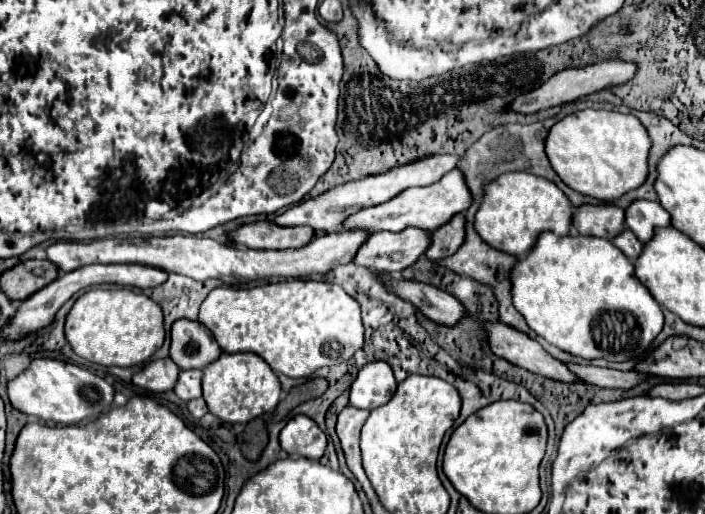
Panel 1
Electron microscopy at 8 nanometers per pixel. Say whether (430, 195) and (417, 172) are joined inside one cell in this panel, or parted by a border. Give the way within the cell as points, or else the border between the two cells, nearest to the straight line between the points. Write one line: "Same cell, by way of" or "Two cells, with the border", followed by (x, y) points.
Two cells, with the border (374, 206), (388, 202), (397, 194), (403, 192), (403, 190), (407, 190), (407, 188), (436, 184), (447, 172), (451, 172), (455, 168)

